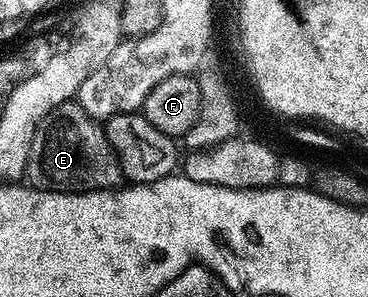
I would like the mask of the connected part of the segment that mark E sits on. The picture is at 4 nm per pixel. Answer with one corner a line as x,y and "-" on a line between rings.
77,102
56,106
40,122
32,138
25,179
43,190
93,192
123,183
122,167
106,137
105,127
93,120

